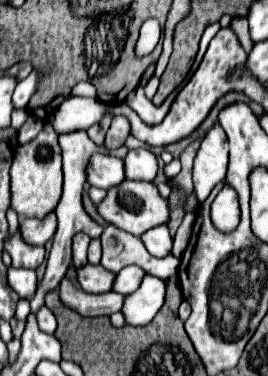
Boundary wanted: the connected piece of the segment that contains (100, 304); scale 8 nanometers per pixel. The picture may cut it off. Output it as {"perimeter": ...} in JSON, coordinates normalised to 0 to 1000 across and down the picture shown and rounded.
{"perimeter":[[[261,745],[224,750],[224,787],[246,814],[276,819],[306,840],[410,840],[425,830],[455,824],[455,798],[470,787],[440,787],[433,777],[396,782],[328,782],[313,771],[291,771],[261,755]]]}

